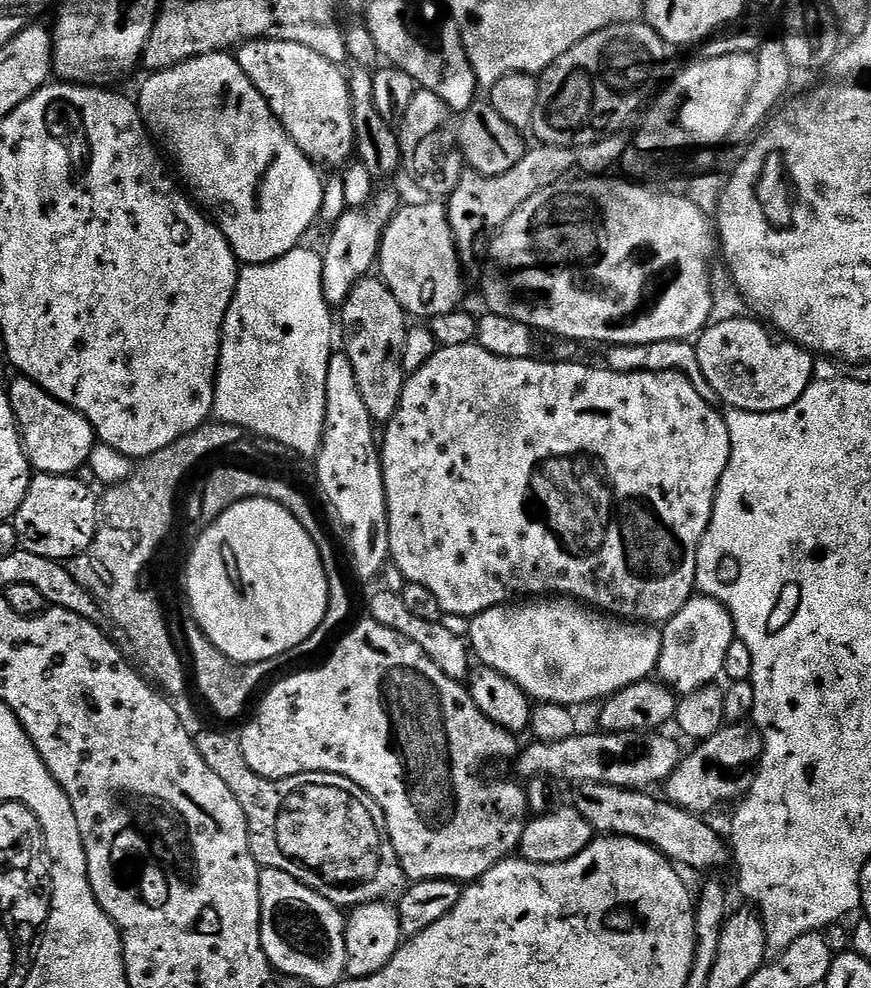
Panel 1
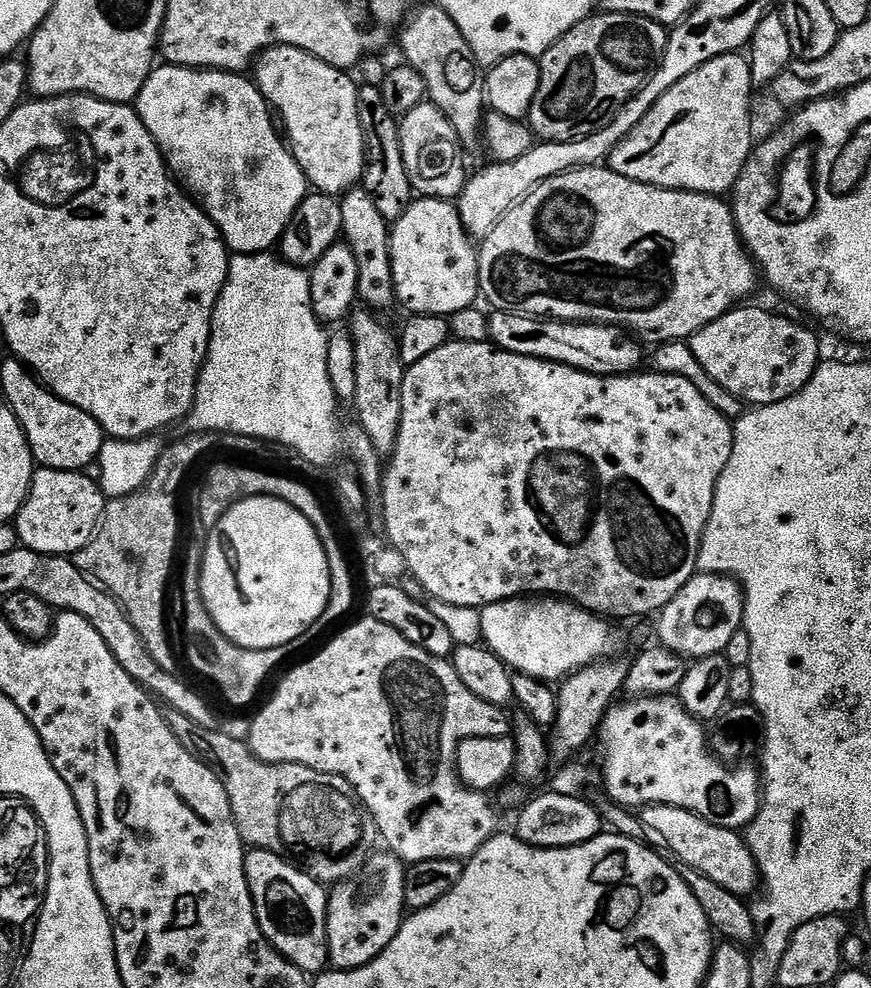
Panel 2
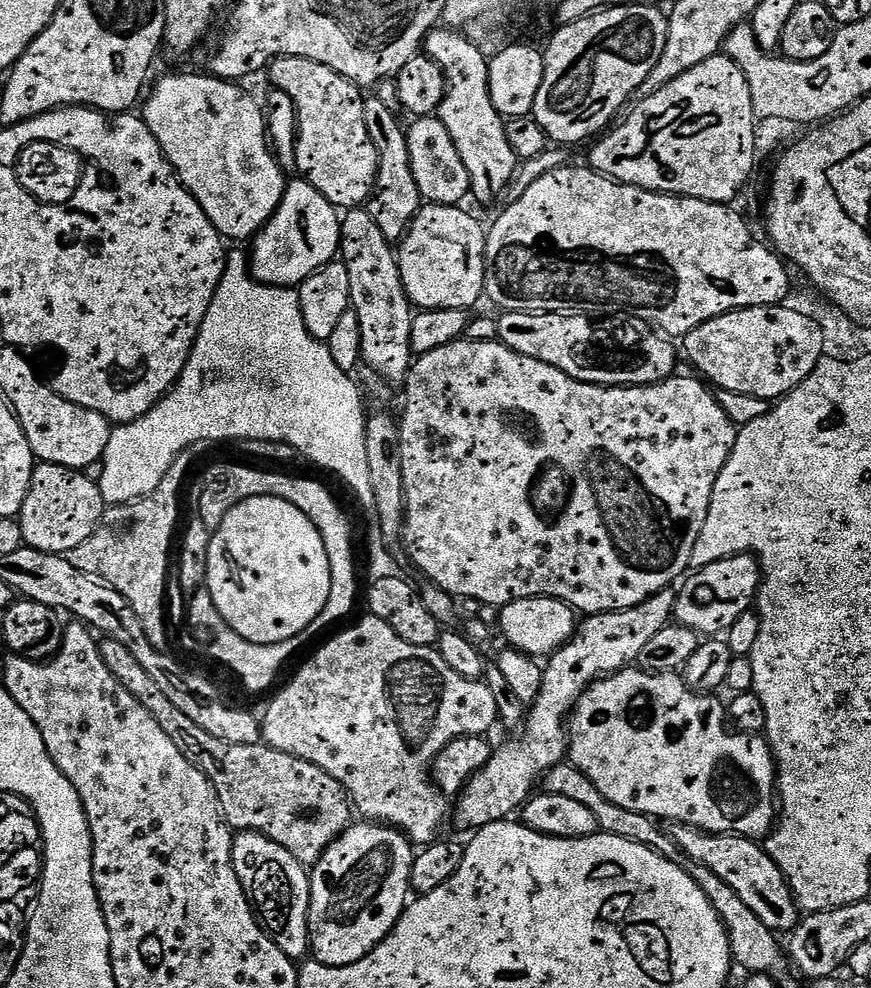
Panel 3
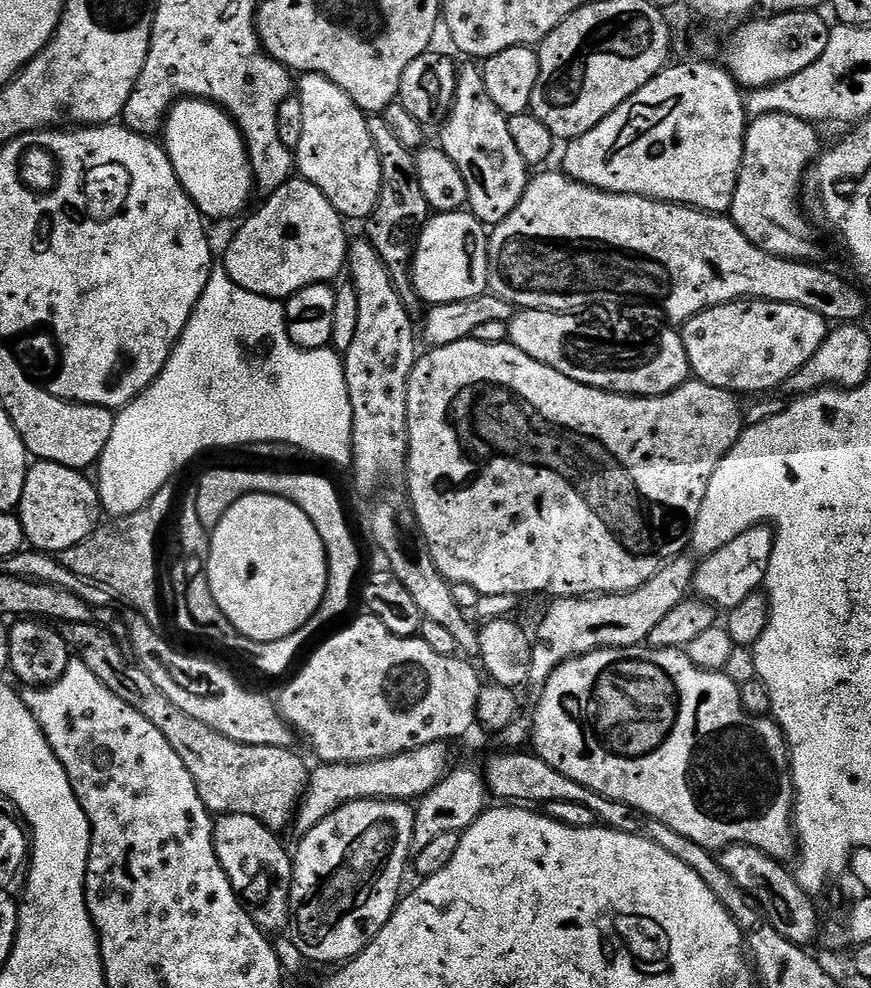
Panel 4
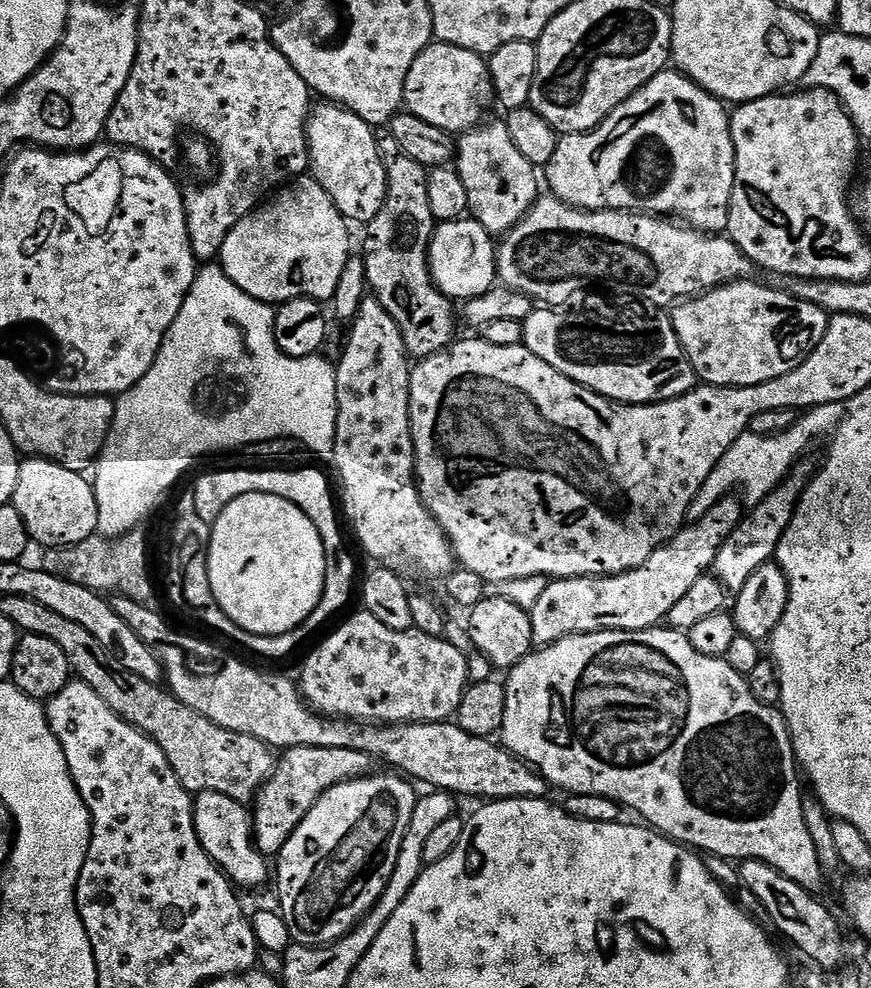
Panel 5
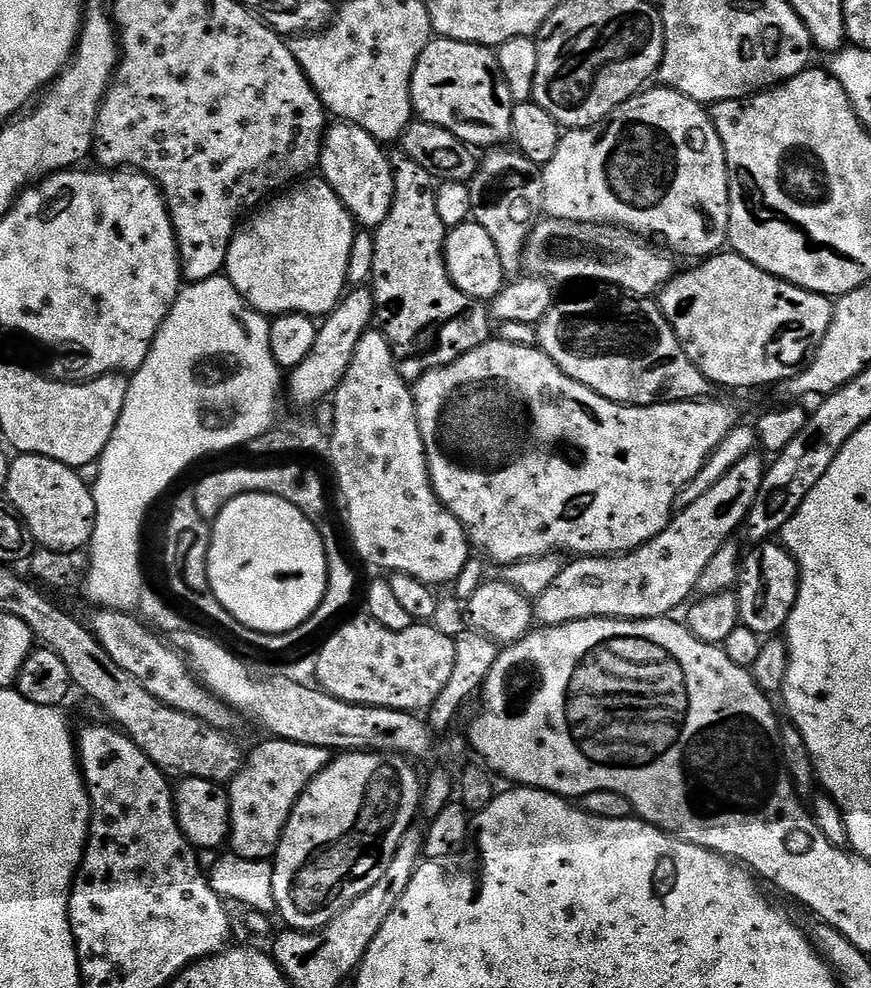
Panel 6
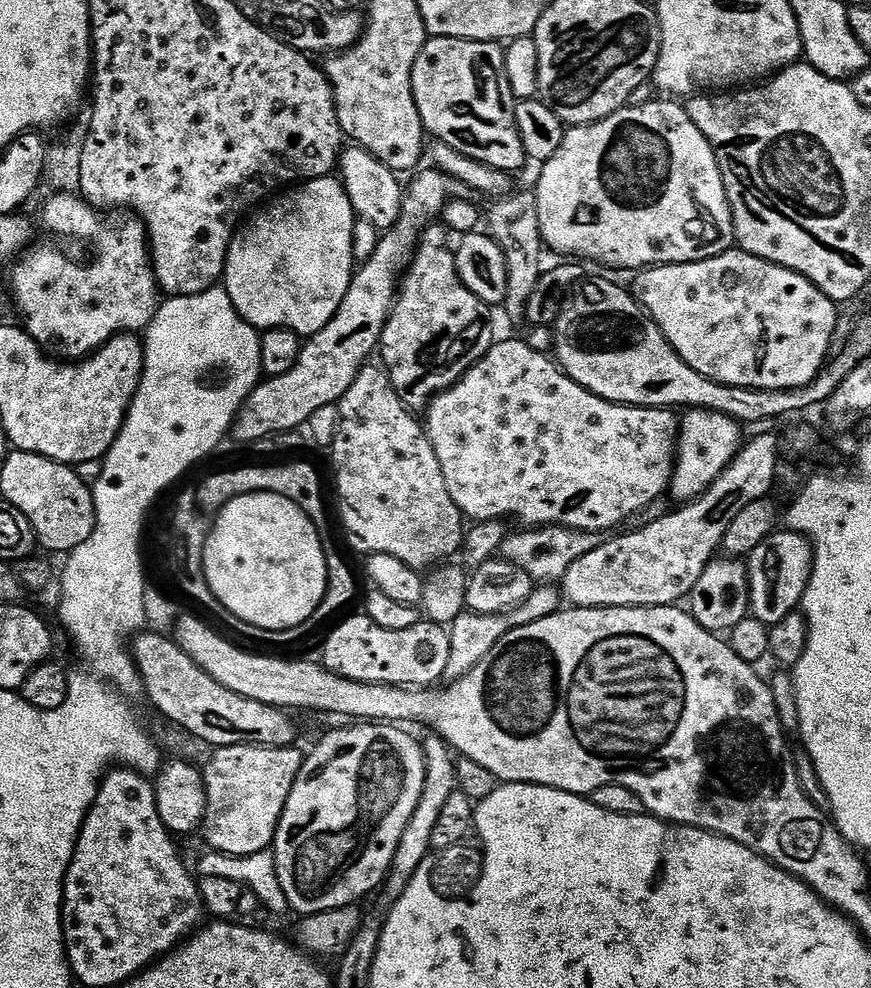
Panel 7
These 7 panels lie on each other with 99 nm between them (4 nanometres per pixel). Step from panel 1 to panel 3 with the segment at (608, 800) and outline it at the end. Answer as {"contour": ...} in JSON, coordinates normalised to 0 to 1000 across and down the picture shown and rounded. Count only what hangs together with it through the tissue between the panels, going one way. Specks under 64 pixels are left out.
{"contour":[[[772,834],[769,844],[774,848],[776,855],[799,872],[806,872],[875,929],[875,933],[885,943],[892,945],[908,944],[921,927],[916,922],[914,910],[909,907],[907,897],[893,881],[889,868],[884,868],[881,857],[873,858],[867,849],[858,846],[843,846],[839,842],[808,842],[805,838],[794,838],[791,834]]]}

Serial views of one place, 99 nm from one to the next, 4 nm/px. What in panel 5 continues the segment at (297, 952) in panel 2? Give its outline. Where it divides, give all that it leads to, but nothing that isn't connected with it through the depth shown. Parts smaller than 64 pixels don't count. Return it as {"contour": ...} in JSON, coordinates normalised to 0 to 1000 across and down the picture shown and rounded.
{"contour":[[[226,802],[220,812],[223,840],[227,844],[227,852],[232,852],[232,860],[237,860],[268,896],[277,900],[299,899],[307,891],[309,894],[310,870],[294,855],[294,844],[289,840],[290,823],[280,818],[284,817],[277,811],[259,808],[259,804]]]}

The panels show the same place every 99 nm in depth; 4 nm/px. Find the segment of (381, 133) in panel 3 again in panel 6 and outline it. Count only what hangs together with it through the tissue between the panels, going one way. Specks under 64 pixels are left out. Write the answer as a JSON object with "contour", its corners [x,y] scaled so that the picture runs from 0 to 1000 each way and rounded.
{"contour":[[[463,156],[449,159],[452,176],[452,200],[443,225],[429,232],[429,273],[425,284],[427,304],[432,308],[431,327],[448,346],[450,357],[459,369],[459,378],[476,387],[499,372],[511,372],[540,354],[563,343],[563,316],[552,305],[536,300],[521,289],[510,264],[512,230],[503,219],[499,204],[503,183],[486,168]]]}

